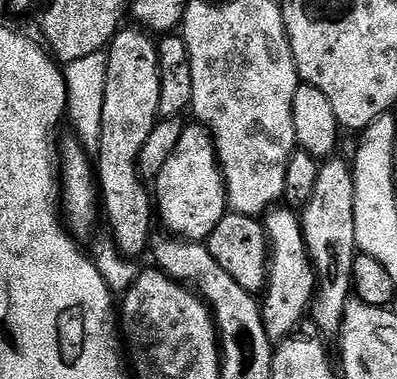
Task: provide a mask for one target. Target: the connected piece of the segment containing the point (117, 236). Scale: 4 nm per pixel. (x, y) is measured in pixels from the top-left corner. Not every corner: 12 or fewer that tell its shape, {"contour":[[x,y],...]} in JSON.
{"contour":[[121,29],[106,48],[94,169],[110,238],[153,242],[142,145],[160,119],[160,48]]}

